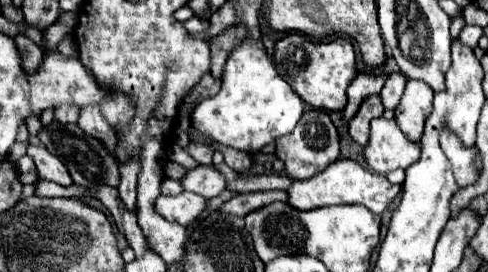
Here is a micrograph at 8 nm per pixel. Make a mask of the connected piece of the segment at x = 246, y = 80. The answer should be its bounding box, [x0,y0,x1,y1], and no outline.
[192,37,304,154]

